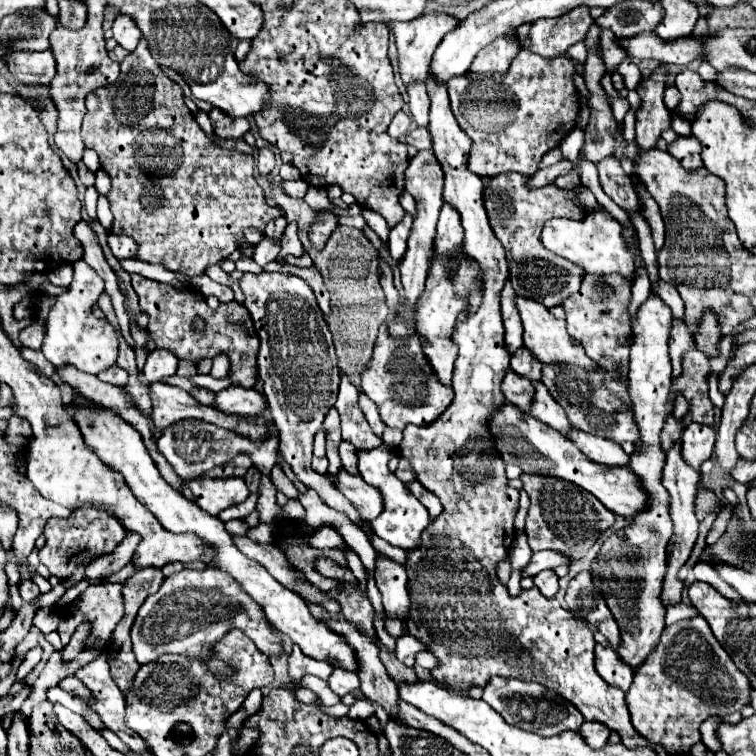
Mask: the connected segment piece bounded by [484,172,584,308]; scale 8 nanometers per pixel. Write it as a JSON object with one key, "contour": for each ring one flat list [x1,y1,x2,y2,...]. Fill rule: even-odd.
{"contour":[[514,172,492,178,492,182,484,190,486,212,488,212,490,226,496,238,506,248,510,280,514,282,516,294,522,298,542,302,544,306,552,308,580,288,584,274,570,260,558,258,556,254,546,252,546,248,540,242,540,230,548,218,554,218,554,216,582,218,584,210,574,192,560,190,554,184,548,184,540,190,528,190,526,180,528,180,526,176,514,174]]}

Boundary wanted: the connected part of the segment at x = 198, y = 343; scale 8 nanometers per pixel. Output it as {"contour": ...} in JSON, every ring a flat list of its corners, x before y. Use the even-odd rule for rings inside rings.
{"contour":[[132,276,132,286,140,298,140,310,148,312,148,316,150,316,148,328,150,328,152,340,156,342,156,348,166,348,166,350,174,352,174,356,178,360,190,360,194,364,198,364,204,358,214,360,218,354,226,354,230,358,228,380,232,382,232,386,240,384,244,388,252,388,258,382,256,356,260,350,260,338,256,334,252,316,244,304,238,304,236,300,232,300,226,304,222,302,216,310,212,310,206,304,204,296,192,288,174,290,174,286,154,282,154,280,148,280,142,276],[196,314,200,314,208,324,204,334,198,334,190,328],[236,338,248,338,248,352,240,350,240,342]]}

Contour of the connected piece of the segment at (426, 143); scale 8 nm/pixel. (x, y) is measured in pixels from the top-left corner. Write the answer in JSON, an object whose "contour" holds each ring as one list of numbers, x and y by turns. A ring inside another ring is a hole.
{"contour":[[412,128,406,136,406,142,412,144,416,150,430,150,432,148,432,138,428,128]]}

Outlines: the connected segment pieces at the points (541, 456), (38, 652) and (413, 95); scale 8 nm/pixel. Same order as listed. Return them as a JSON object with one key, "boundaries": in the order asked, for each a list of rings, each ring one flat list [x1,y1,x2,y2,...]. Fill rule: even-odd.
{"boundaries":[[[502,406,502,410,490,420,490,430,496,440,498,454,502,454,502,460,520,466,528,474,554,476,574,482,576,486,594,494,604,506,608,506,608,510,624,516,626,520,632,518,646,504,646,498,642,498,642,492,638,490,638,478,634,478,630,470,620,466,602,466,598,462,588,460,572,442,560,438,554,428,546,426,544,422,538,422,516,406]],[[34,647,32,648,25,657,25,660,18,668,16,674,16,681,20,681,25,678,29,672,34,668,34,666,41,660,42,658,42,648]],[[416,80,406,88,406,94,408,94,408,108,410,108,414,122,418,126,428,126,430,100,428,100,428,94,426,94,426,84]]]}

